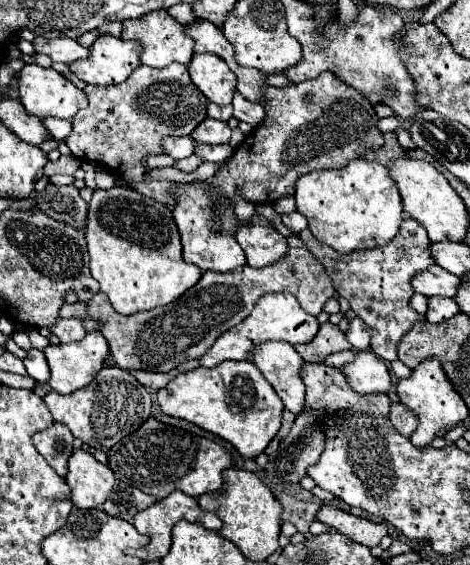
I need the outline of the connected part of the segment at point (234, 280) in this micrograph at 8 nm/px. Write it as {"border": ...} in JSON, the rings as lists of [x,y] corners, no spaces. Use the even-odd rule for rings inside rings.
{"border":[[[243,225],[235,231],[235,239],[247,257],[247,265],[241,265],[229,273],[203,273],[197,285],[185,291],[175,303],[123,317],[111,307],[109,299],[101,291],[89,301],[89,315],[101,319],[101,333],[109,341],[111,353],[121,369],[169,373],[189,357],[203,357],[221,333],[239,325],[253,311],[255,301],[265,293],[287,291],[299,299],[301,307],[309,315],[319,315],[323,311],[325,301],[335,293],[333,283],[329,275],[325,275],[323,265],[317,259],[313,259],[313,255],[305,249],[297,235],[291,235],[285,241],[285,237],[277,233],[273,227]]]}

